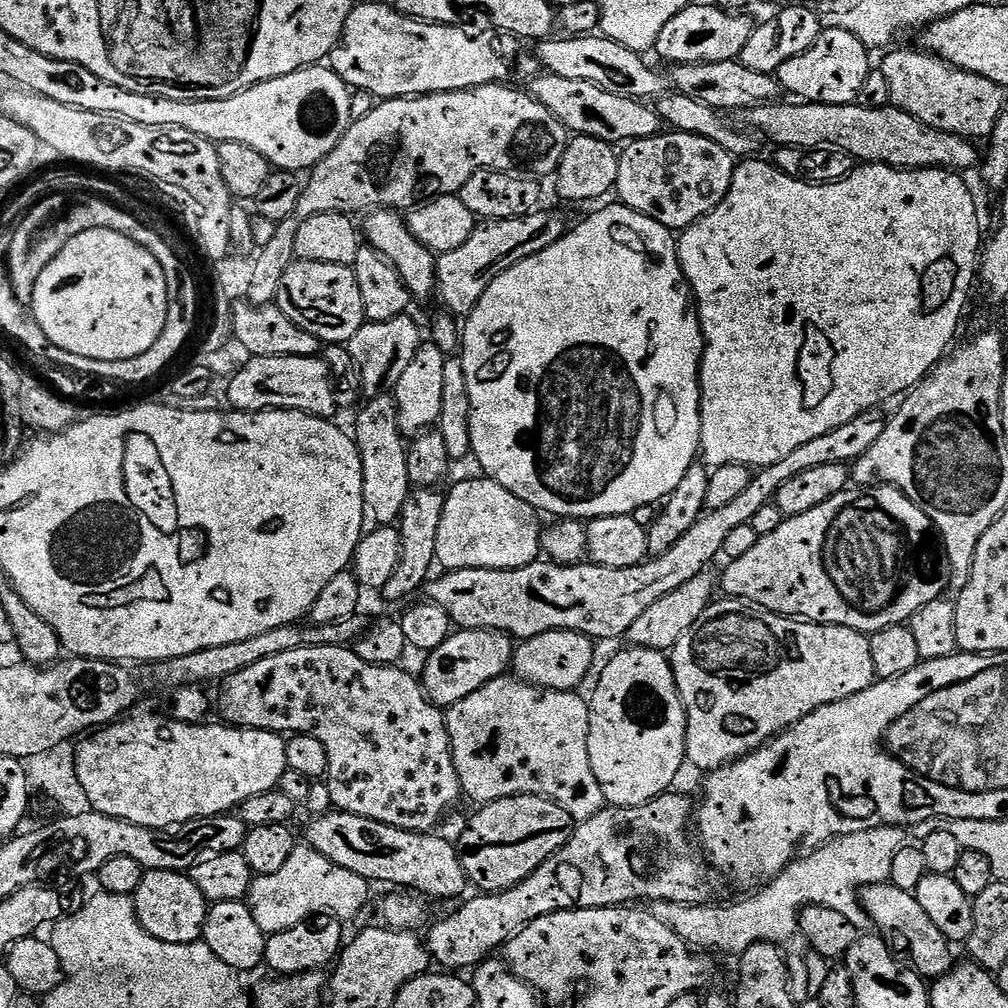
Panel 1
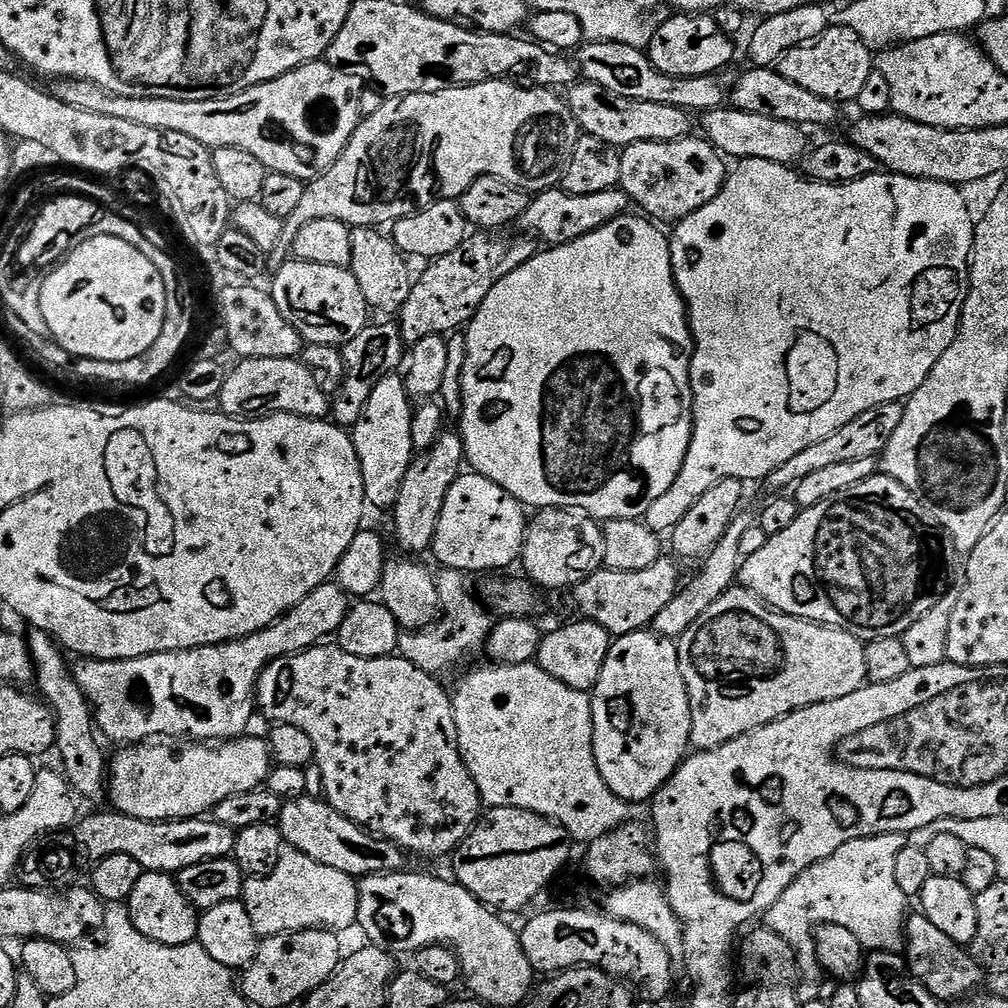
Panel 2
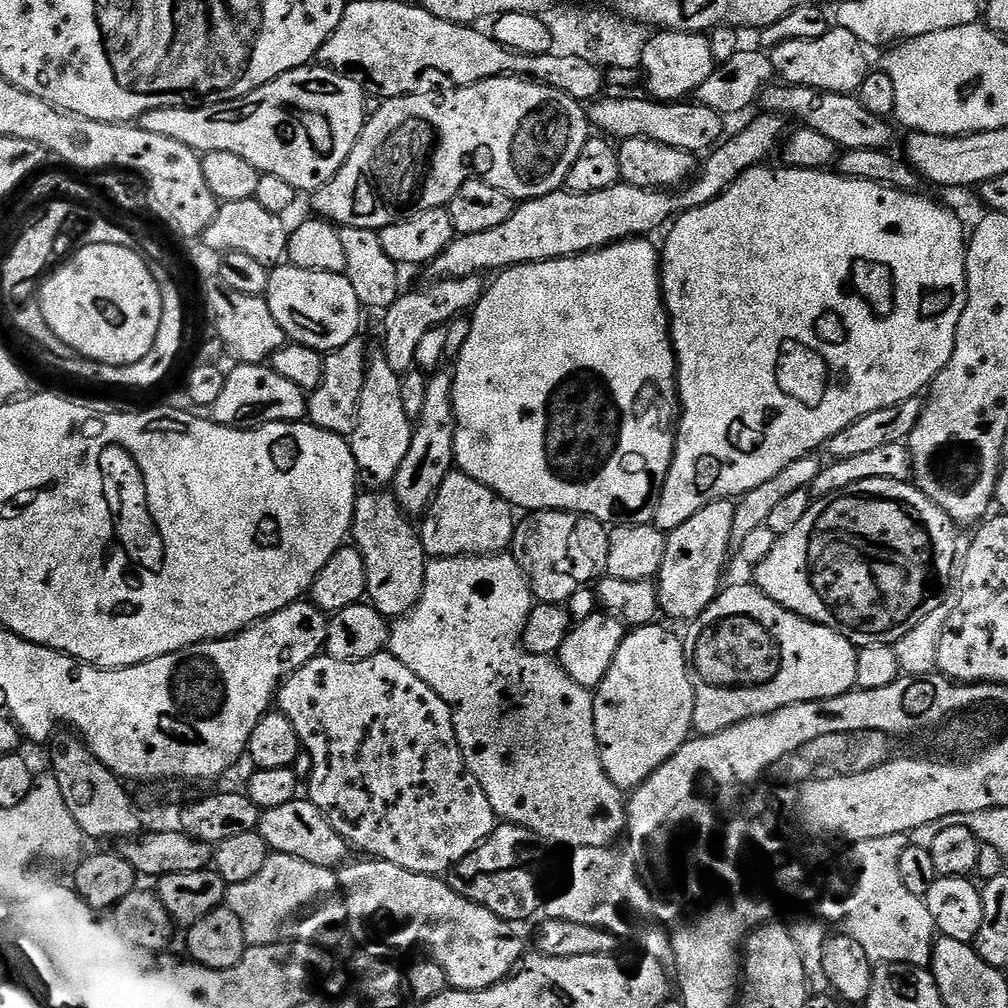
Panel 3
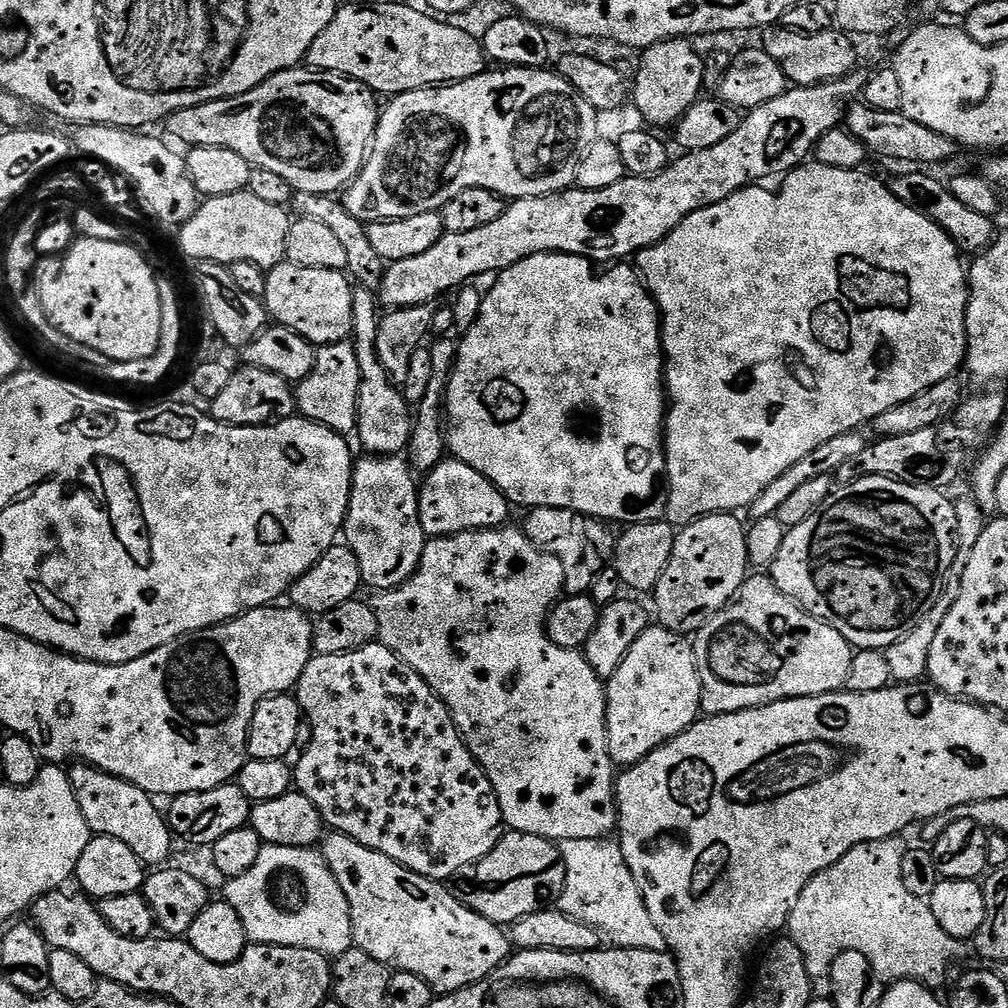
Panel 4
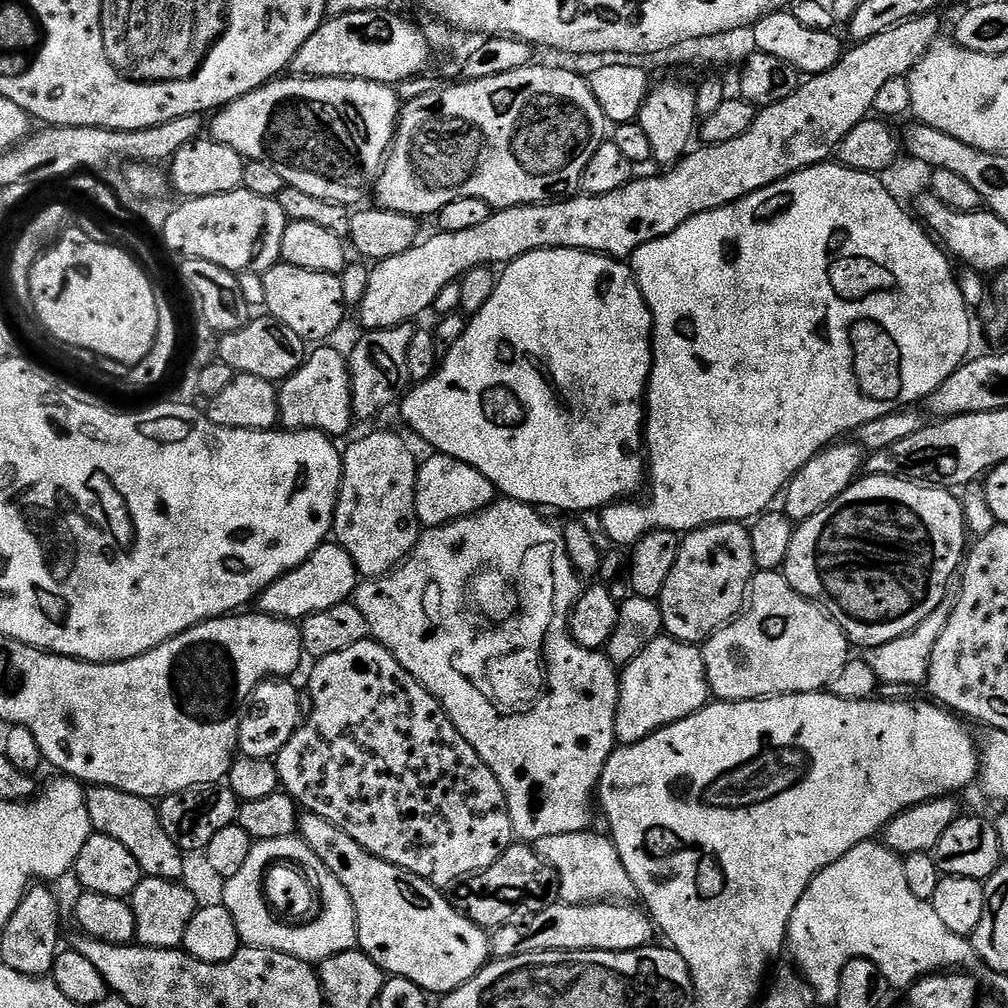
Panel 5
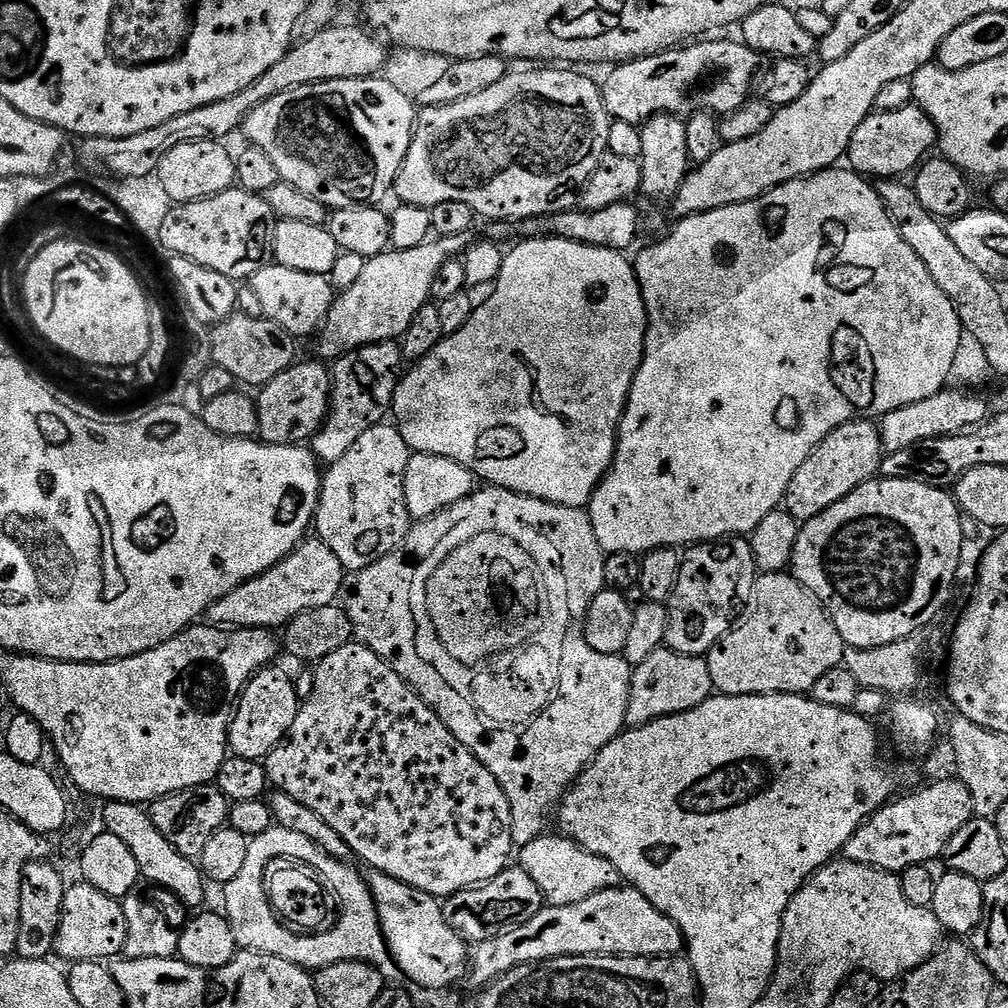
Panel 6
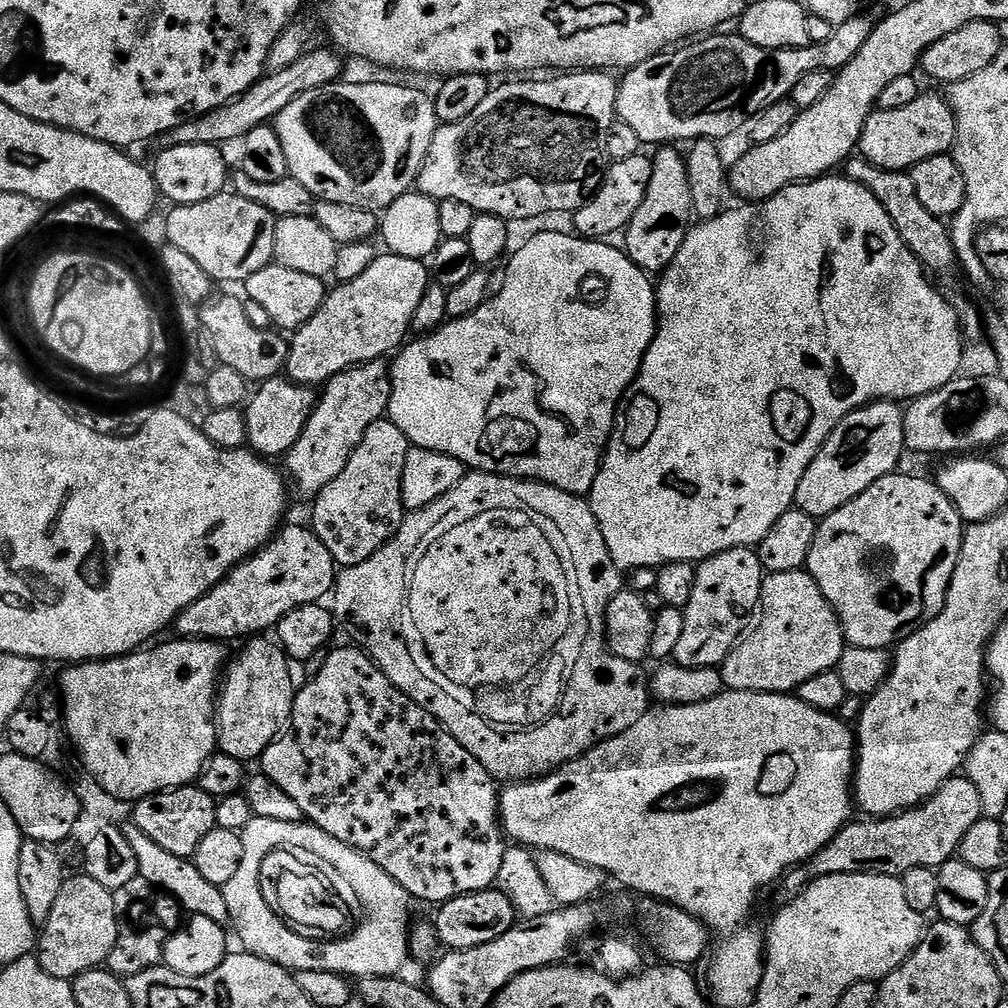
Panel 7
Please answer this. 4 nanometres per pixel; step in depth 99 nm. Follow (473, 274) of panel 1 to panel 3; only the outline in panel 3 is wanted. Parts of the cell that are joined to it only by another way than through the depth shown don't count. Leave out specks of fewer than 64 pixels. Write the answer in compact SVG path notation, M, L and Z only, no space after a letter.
M479 275L450 276L436 278L425 288L416 288L413 292L405 291L383 313L384 316L384 348L382 354L390 362L390 366L401 374L413 371L418 354L418 342L422 342L422 334L447 325L458 316L471 313L476 307L486 287Z

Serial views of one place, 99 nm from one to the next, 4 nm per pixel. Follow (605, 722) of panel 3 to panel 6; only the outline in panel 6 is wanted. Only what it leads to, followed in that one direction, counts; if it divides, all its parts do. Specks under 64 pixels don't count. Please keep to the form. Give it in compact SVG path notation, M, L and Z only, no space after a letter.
M665 646L650 654L646 662L633 667L626 721L633 728L640 728L663 716L689 712L706 702L713 692L710 666L705 657L678 654Z

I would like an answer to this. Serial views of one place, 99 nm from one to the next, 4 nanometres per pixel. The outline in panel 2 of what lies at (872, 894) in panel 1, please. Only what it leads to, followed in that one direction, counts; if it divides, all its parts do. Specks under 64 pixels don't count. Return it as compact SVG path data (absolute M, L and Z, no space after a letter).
M912 914L908 917L906 963L909 972L930 990L932 996L946 1004L950 1000L956 1002L975 993L986 978L983 968L973 958L971 951L965 945L947 937L923 914Z

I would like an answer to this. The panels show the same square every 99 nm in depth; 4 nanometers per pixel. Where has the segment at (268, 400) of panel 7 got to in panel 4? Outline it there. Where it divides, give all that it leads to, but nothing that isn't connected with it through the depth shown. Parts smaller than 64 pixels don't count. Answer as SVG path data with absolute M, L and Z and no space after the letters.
M340 340L336 344L317 347L314 370L310 370L307 378L295 385L294 391L296 394L296 407L303 419L313 420L316 424L321 424L341 434L355 433L356 415L360 409L360 367L358 366L355 343Z

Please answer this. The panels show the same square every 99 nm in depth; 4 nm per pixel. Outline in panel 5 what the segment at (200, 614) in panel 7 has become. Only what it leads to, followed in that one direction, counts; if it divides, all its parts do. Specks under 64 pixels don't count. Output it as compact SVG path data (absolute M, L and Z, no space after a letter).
M325 542L318 550L314 550L314 554L310 554L310 558L306 558L306 562L302 562L302 566L290 570L282 578L273 582L265 592L261 592L258 597L258 608L265 616L276 616L279 620L300 622L305 616L312 616L316 612L330 610L334 606L351 601L357 587L358 573L350 554L346 554L346 550L335 542Z

